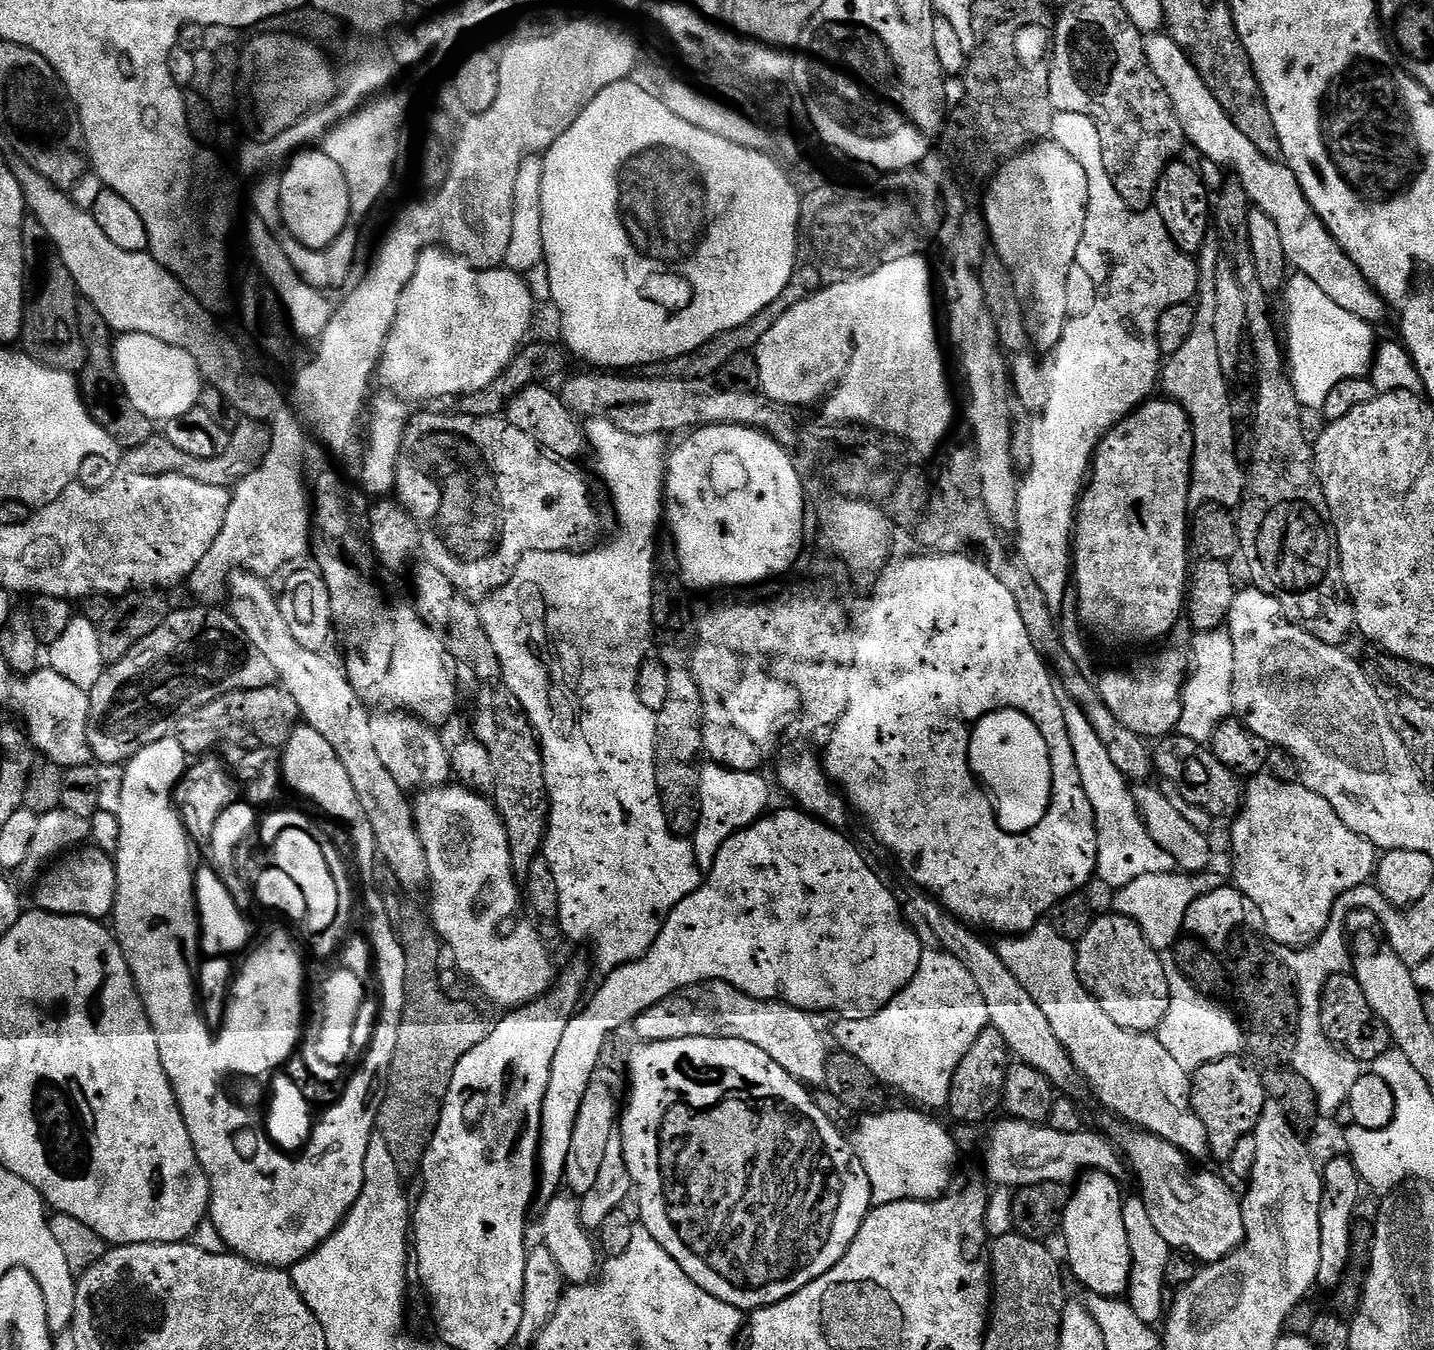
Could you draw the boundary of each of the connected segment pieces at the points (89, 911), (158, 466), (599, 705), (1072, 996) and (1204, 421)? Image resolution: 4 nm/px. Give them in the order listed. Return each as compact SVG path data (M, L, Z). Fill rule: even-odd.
M84 846L65 855L59 862L53 863L39 877L36 886L35 907L39 911L53 912L59 916L88 916L92 920L103 921L105 918L111 917L112 907L116 905L116 866L109 853L103 852L102 849L95 846Z
M247 418L239 421L241 424L236 429L231 429L226 450L213 460L189 460L186 454L174 450L170 442L163 435L153 434L149 440L142 442L142 446L129 448L126 452L131 471L137 476L165 476L178 474L182 478L192 478L202 486L231 489L240 483L266 458L266 454L273 451L272 432L267 423Z
M595 418L589 419L583 425L584 435L586 437L587 447L590 452L596 455L596 460L600 464L613 464L616 467L616 489L612 492L612 504L616 507L616 537L613 538L609 544L601 543L599 546L593 547L591 550L569 550L567 552L531 552L529 556L524 556L520 559L520 565L516 568L516 572L510 578L510 582L506 582L506 586L502 586L498 591L493 592L487 600L483 601L480 608L480 617L484 623L486 634L490 638L490 646L494 646L494 654L500 663L500 675L502 677L502 684L505 689L510 693L511 699L515 701L521 712L528 717L529 724L532 725L532 730L536 734L537 741L540 746L540 757L544 759L544 785L548 791L548 834L544 838L544 847L542 849L542 860L548 863L546 872L553 876L553 884L558 888L558 910L562 931L567 936L567 939L573 944L588 944L592 940L592 952L596 955L596 964L601 968L604 974L609 974L615 971L616 968L626 967L628 964L635 963L640 960L650 950L650 946L658 938L660 927L664 924L664 917L668 913L673 912L678 906L678 902L682 902L687 896L692 896L697 892L702 883L702 873L707 874L714 866L718 850L726 843L733 835L748 829L757 820L761 819L769 811L768 808L768 784L760 777L759 771L754 772L735 772L732 768L722 768L719 763L712 762L712 765L705 767L700 774L700 787L698 789L698 821L700 825L696 828L696 852L692 849L692 844L688 840L679 840L674 833L668 829L668 820L670 824L670 816L666 811L663 802L660 800L660 791L658 790L658 782L656 781L656 713L646 710L646 706L642 706L642 698L638 698L638 674L640 668L644 664L646 657L649 655L648 643L652 640L652 628L654 629L654 617L652 615L652 589L658 583L658 575L656 576L656 531L659 530L660 524L662 528L662 493L664 490L664 482L666 479L666 448L664 452L663 435L658 436L639 436L638 434L630 434L626 430L618 430L618 426L614 426L614 422L609 420L597 420Z
M1041 922L1030 932L1019 938L1004 938L1001 944L995 945L996 952L1006 962L1010 974L1022 982L1026 994L1038 1002L1042 1014L1046 1014L1046 1022L1054 1029L1054 1036L1070 1054L1072 1064L1077 1073L1092 1087L1097 1098L1116 1116L1121 1116L1125 1125L1142 1132L1149 1132L1166 1142L1170 1142L1178 1150L1182 1150L1190 1158L1209 1155L1206 1126L1192 1111L1192 1081L1190 1074L1174 1062L1173 1056L1166 1051L1166 1046L1155 1035L1147 1032L1131 1032L1114 1022L1106 1010L1091 994L1084 989L1078 978L1076 969L1076 949L1073 941L1067 940L1056 931L1051 923Z
M1212 246L1205 247L1198 256L1198 267L1200 269L1200 288L1208 293L1204 297L1199 297L1200 304L1196 308L1196 325L1192 331L1192 336L1186 338L1186 346L1182 350L1171 353L1169 362L1162 372L1162 388L1165 388L1167 395L1178 404L1183 404L1188 411L1188 416L1192 419L1192 426L1196 434L1196 455L1194 457L1194 476L1200 480L1240 480L1246 476L1245 465L1240 465L1240 460L1236 457L1236 420L1232 417L1232 396L1228 393L1228 380L1224 377L1226 365L1221 356L1218 338L1215 337L1215 289L1218 275L1216 268L1216 252Z

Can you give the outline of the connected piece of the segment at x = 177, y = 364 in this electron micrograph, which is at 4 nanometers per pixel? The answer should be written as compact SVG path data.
M125 332L117 335L112 349L114 376L124 387L128 400L133 409L153 422L167 422L174 418L182 418L190 409L197 407L200 402L202 377L194 358L186 354L186 350L178 350L166 342L158 342L158 338L150 338L150 334L134 334Z

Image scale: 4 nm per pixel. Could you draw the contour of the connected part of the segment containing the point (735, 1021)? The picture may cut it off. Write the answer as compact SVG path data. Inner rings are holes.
M707 980L705 984L695 984L689 988L683 988L681 992L670 994L670 998L662 998L650 1010L636 1019L637 1041L653 1044L654 1042L670 1042L678 1038L730 1038L738 1042L750 1042L750 1046L758 1046L758 1050L766 1050L786 1074L790 1074L794 1079L799 1080L805 1086L827 1085L826 1066L830 1055L830 1044L824 1041L824 1036L820 1033L820 1028L815 1024L813 1017L804 1012L801 1008L795 1008L789 1004L780 1004L776 1000L755 1000L742 990L730 986L721 980Z

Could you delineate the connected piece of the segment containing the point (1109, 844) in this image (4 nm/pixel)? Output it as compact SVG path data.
M1075 700L1063 701L1064 721L1070 734L1070 746L1074 746L1074 758L1078 766L1080 781L1090 798L1090 804L1096 814L1096 876L1112 890L1119 890L1134 878L1142 878L1142 874L1158 874L1172 864L1170 854L1166 854L1154 842L1144 824L1144 817L1136 807L1136 798L1129 781L1114 766L1114 758L1106 750L1102 738L1090 726L1090 718Z

